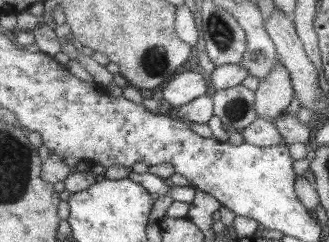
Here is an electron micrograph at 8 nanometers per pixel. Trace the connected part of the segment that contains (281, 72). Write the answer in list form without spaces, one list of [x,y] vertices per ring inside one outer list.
[[[282,61],[274,65],[274,70],[268,75],[268,79],[258,84],[256,89],[256,111],[258,118],[271,119],[279,117],[290,106],[290,102],[296,97],[296,89],[292,85],[290,70]]]

